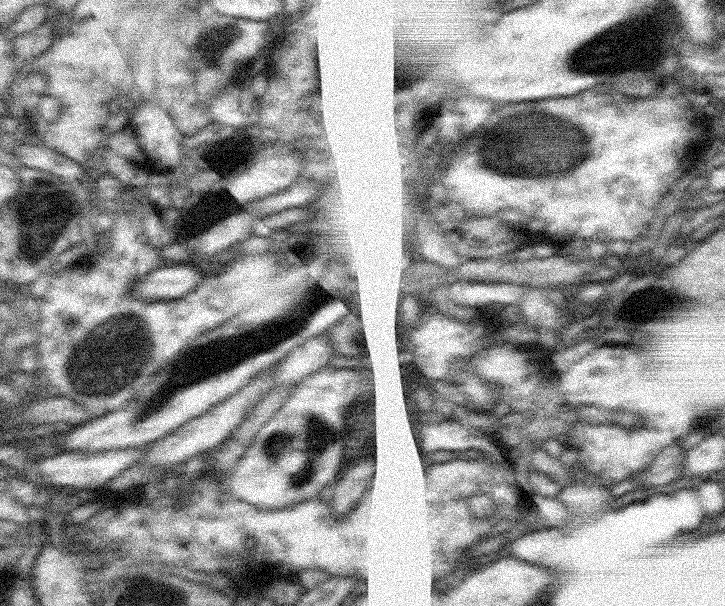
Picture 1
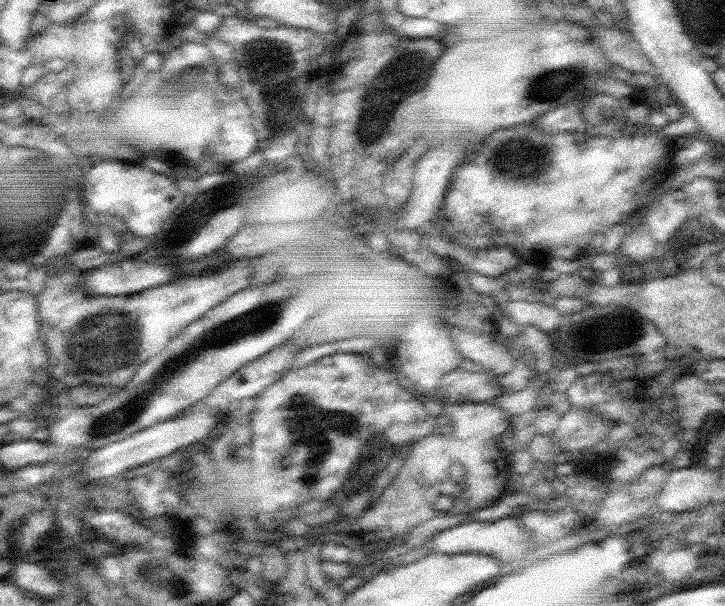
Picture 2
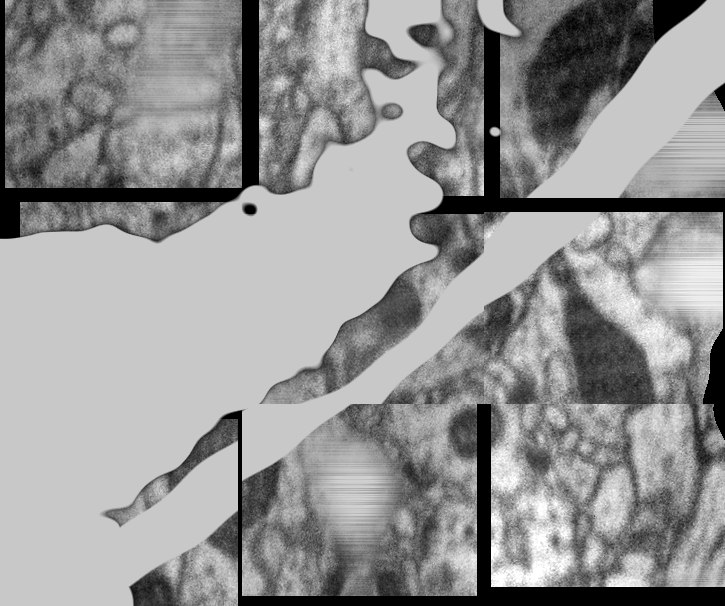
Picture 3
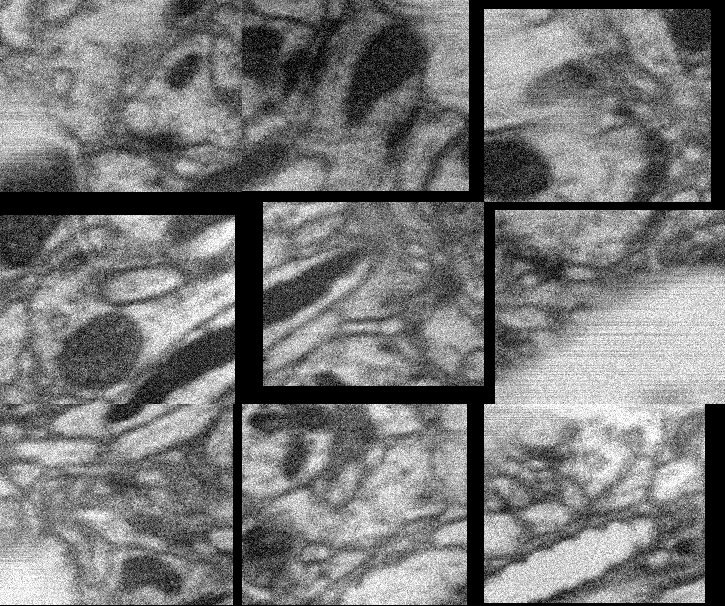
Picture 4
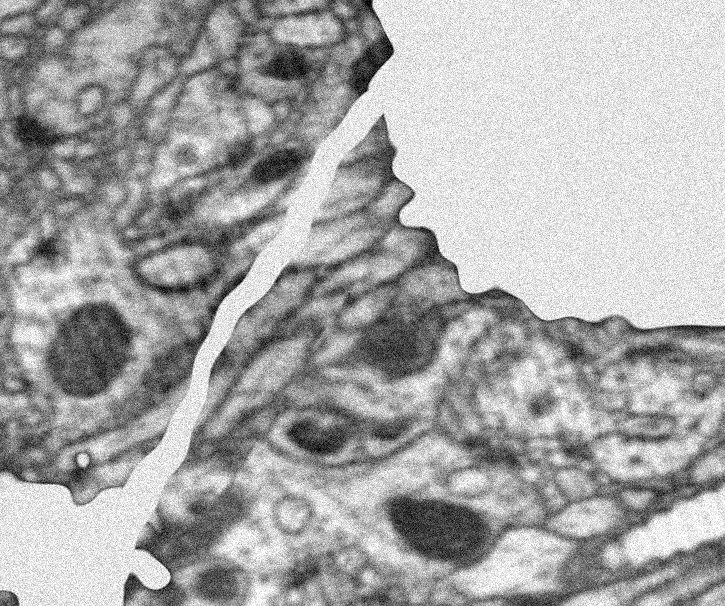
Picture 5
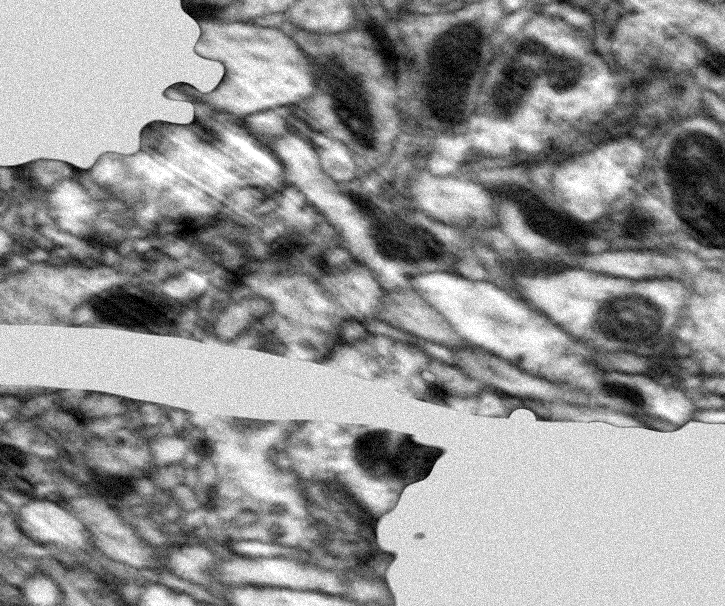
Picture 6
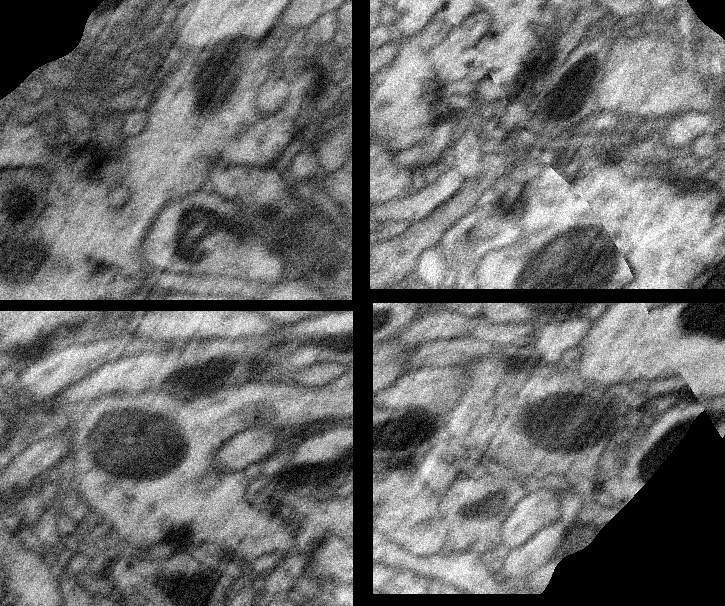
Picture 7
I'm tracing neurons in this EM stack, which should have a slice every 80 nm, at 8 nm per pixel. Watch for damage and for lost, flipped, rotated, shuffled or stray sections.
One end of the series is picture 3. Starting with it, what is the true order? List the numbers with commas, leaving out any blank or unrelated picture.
3, 5, 7, 1, 4, 2, 6

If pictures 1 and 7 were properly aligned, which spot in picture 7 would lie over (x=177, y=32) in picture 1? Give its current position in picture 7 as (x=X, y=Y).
(x=447, y=552)

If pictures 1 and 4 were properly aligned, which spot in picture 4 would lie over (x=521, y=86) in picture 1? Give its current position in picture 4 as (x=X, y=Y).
(x=499, y=111)

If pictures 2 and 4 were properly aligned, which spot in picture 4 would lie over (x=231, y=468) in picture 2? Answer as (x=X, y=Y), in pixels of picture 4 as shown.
(x=221, y=466)

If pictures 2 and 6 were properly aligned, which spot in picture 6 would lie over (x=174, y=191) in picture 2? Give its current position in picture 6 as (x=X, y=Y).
(x=553, y=176)

